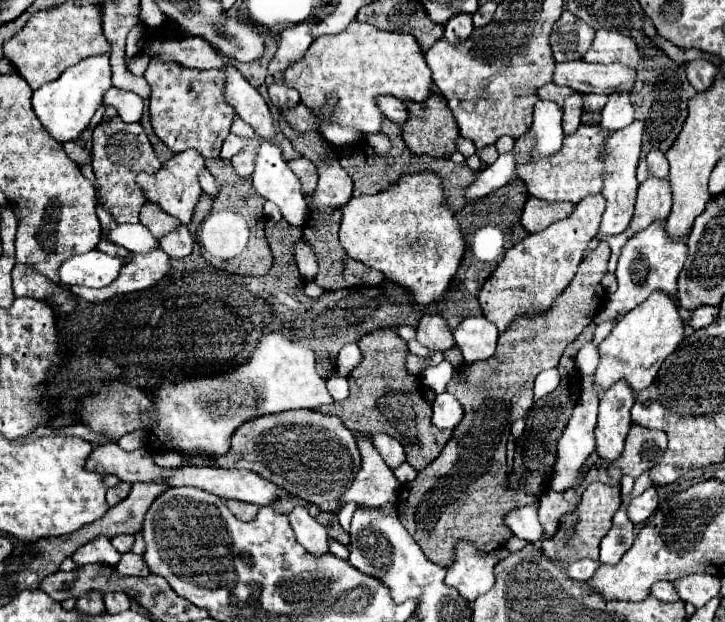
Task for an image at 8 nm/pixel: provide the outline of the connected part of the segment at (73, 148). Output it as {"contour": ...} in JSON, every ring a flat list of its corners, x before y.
{"contour":[[69,141,63,147,65,147,65,153,69,155,69,159,73,159,79,167,85,167,91,163,91,151,89,149,79,147,75,141]]}

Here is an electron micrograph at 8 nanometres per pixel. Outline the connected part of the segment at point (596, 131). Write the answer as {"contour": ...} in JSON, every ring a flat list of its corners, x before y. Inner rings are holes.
{"contour":[[579,125,575,135,565,137,563,149,551,157,539,159,539,161,525,161,525,139,519,137,515,143,517,155,517,169,519,177,525,181,529,193,537,199,547,199,547,201,571,201,579,203,585,195,599,193,601,191,601,161,599,161,599,151,601,145,605,143,609,131,603,131,599,125,589,127,589,125]]}

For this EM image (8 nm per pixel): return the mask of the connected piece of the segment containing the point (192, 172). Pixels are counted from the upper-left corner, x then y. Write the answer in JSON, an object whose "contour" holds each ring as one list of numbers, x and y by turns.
{"contour":[[185,149,181,153,173,153,173,157,167,159,167,163,163,163,157,173,137,175,137,185,141,187,141,191,145,193,145,199,149,203,157,203,165,213,177,217,183,225,187,225,191,221,193,209,203,193,201,185,199,185,199,175,203,171,205,171,205,159,197,151]]}

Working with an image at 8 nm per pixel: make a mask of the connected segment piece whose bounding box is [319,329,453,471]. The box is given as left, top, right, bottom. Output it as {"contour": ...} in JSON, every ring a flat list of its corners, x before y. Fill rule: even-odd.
{"contour":[[379,329,369,335,365,335,359,341,363,359,361,363,349,373,349,397,343,401,333,401,329,407,319,407,319,411,325,411,329,415,337,415,347,429,359,429,367,435,377,435,377,433,387,433,393,439,397,439,405,447,407,463,413,465,415,471,425,469,433,459,439,457,441,449,447,445,447,441,453,437,451,429,439,429,433,427,431,423,431,405,423,399,423,387,419,387,419,379,415,375,409,375,405,371,405,355,407,343,395,333,395,329]]}

